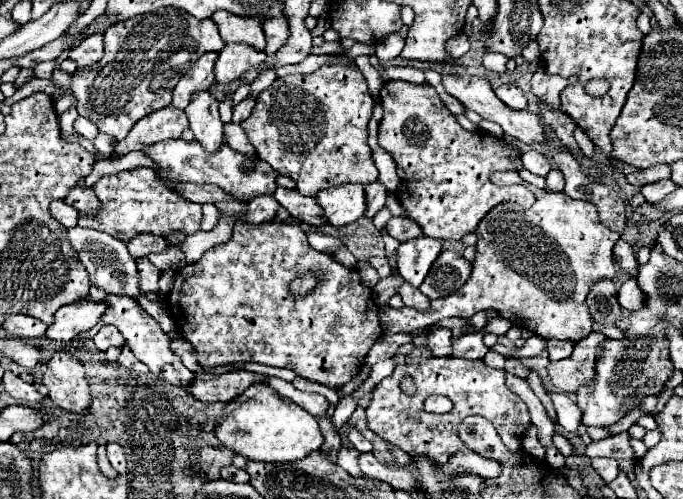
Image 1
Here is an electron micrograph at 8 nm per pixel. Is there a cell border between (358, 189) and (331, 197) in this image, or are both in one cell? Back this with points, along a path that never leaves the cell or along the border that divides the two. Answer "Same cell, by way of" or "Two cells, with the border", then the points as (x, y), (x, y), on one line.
Same cell, by way of (353, 204)

